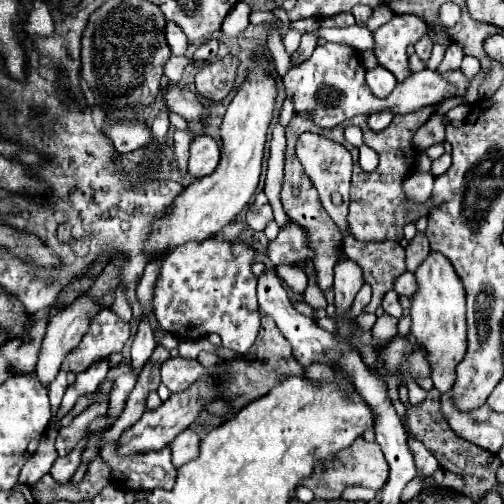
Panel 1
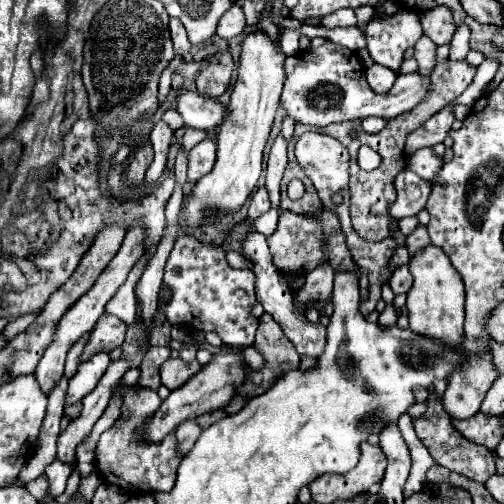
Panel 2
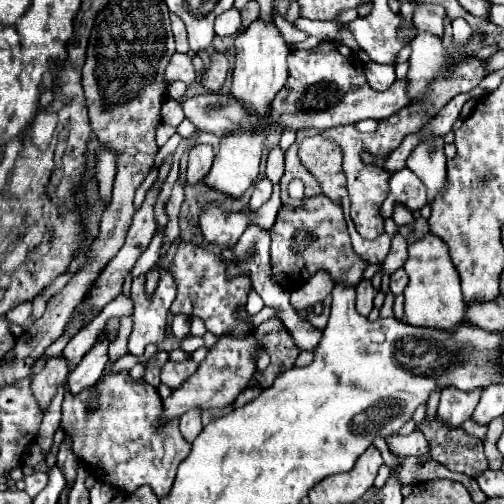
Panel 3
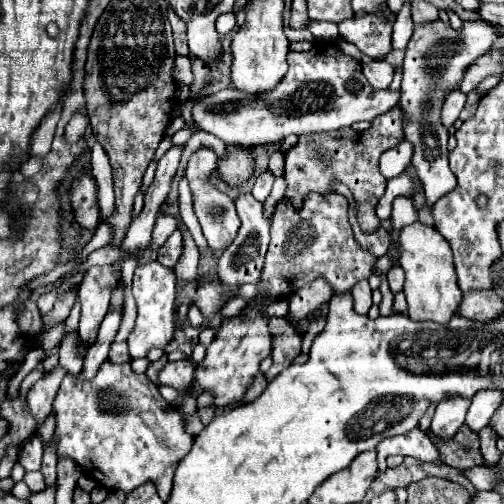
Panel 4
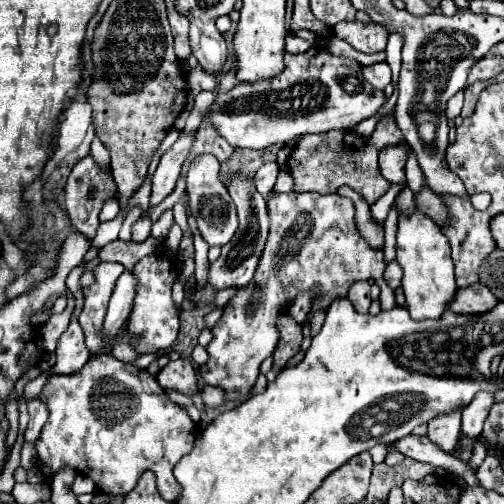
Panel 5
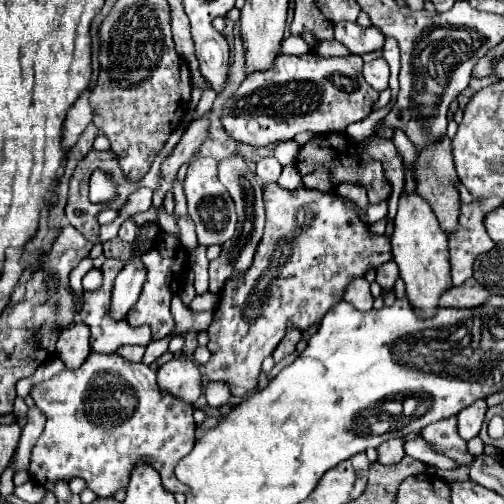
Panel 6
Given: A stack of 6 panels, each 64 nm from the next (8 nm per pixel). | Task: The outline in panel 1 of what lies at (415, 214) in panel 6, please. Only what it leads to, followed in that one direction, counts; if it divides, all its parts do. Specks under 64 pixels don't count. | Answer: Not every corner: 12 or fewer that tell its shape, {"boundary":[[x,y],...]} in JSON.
{"boundary":[[430,252],[414,272],[410,334],[452,388],[466,348],[464,286]]}

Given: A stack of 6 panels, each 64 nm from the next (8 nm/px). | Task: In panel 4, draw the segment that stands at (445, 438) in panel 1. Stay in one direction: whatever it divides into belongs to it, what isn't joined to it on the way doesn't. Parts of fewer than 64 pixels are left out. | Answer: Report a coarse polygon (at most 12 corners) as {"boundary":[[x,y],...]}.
{"boundary":[[468,428],[436,440],[444,464],[456,470],[484,464],[478,434]]}

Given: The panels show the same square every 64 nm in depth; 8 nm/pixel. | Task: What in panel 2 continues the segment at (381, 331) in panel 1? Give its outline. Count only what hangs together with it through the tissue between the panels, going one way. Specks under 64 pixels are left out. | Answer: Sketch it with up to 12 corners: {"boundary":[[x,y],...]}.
{"boundary":[[386,304],[378,318],[380,326],[396,324],[396,308]]}

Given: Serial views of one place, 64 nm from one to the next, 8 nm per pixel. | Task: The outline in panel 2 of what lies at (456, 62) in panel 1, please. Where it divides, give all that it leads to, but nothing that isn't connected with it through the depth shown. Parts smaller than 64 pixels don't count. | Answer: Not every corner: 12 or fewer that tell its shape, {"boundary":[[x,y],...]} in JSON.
{"boundary":[[460,24],[450,42],[450,58],[470,52],[470,28]]}

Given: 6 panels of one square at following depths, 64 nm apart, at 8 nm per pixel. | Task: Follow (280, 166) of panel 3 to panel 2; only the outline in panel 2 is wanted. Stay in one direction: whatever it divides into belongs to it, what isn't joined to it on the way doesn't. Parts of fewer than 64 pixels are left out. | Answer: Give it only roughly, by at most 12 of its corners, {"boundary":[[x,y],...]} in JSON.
{"boundary":[[282,134],[272,144],[266,164],[266,188],[280,204],[280,180],[286,168]]}

